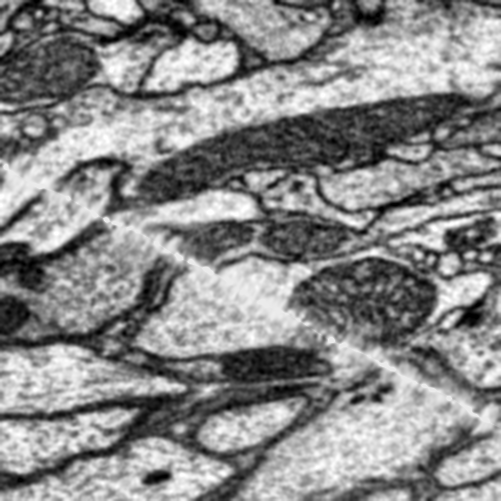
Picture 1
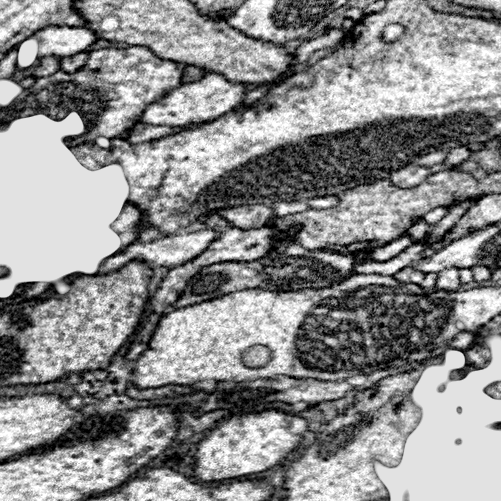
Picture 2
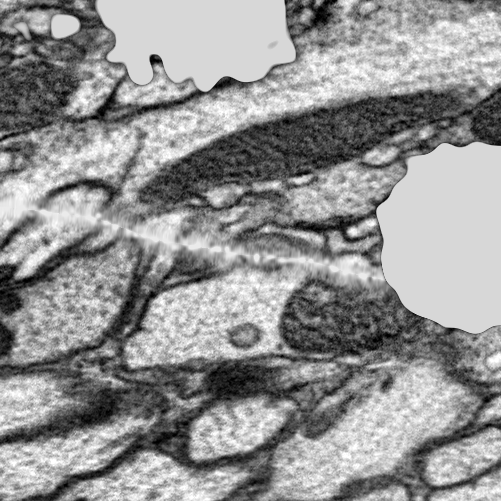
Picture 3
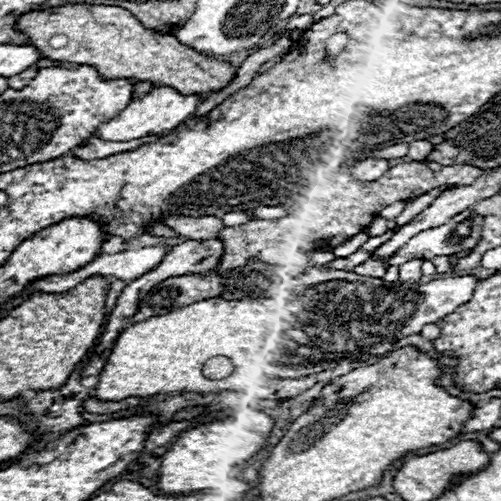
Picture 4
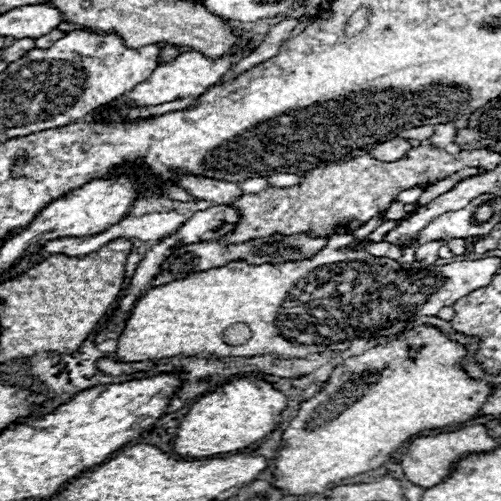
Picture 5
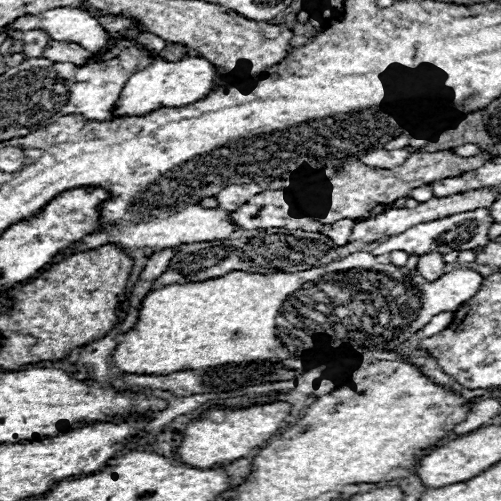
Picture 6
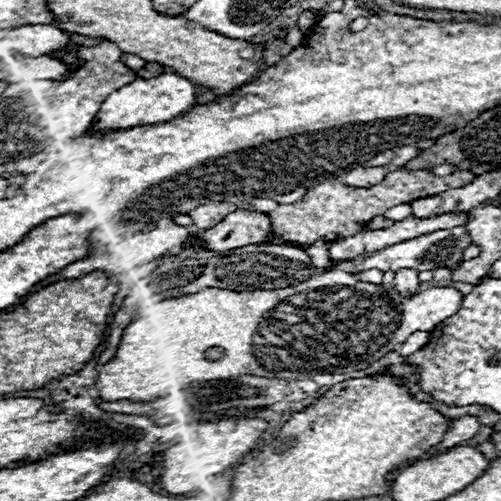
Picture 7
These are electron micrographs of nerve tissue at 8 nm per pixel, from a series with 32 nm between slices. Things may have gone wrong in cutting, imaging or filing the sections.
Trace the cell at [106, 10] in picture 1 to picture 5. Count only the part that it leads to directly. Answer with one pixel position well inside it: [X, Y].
[29, 21]

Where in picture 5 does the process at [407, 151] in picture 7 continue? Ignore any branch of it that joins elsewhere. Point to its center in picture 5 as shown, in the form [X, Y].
[444, 135]

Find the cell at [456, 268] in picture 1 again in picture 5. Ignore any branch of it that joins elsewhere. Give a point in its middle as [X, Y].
[427, 254]

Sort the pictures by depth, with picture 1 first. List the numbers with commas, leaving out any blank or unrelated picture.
1, 6, 7, 3, 2, 4, 5

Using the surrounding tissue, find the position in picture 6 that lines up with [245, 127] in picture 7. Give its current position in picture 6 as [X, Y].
[267, 109]

